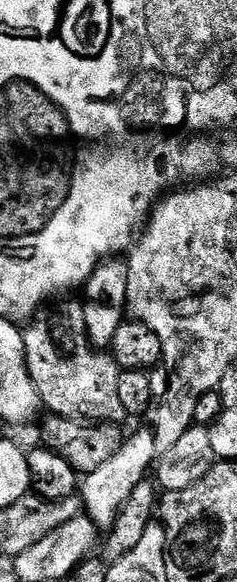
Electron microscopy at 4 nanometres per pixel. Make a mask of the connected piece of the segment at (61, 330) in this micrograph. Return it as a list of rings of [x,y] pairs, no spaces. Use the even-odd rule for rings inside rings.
[[[76,300],[63,306],[49,306],[25,327],[22,335],[28,372],[32,376],[32,384],[36,384],[36,392],[40,392],[43,407],[59,418],[125,423],[128,416],[124,412],[124,404],[120,404],[117,394],[120,388],[116,385],[122,370],[109,353],[90,342],[82,302]]]

